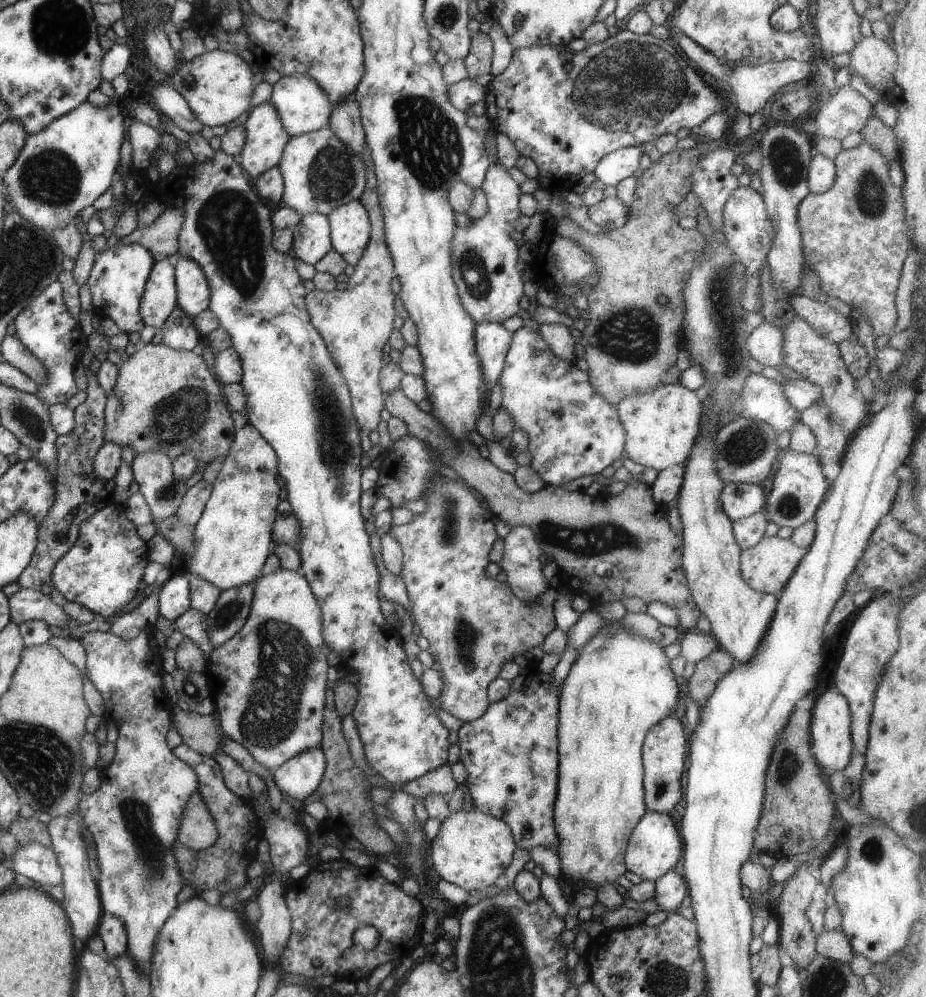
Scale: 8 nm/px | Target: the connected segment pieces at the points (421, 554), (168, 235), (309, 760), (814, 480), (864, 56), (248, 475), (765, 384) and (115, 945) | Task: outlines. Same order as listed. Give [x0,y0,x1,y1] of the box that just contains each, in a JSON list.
[[389,474,559,723],[117,206,185,256],[273,744,326,809],[764,450,828,529],[851,35,896,95],[185,422,278,591],[740,373,798,434],[97,910,127,961]]

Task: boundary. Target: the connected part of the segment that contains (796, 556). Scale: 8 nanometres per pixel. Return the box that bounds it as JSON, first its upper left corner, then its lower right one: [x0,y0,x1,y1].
[741,536,808,595]

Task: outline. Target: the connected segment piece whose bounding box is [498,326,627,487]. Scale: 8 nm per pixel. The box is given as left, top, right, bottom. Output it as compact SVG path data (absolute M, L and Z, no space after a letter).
M524 326L513 332L504 370L498 381L503 388L501 407L512 416L514 428L522 429L527 434L529 444L526 449L532 453L531 466L541 476L545 485L562 487L580 476L596 475L608 468L614 460L623 458L627 435L618 417L618 407L596 392L590 384L588 372L554 355L550 345L539 332L532 332Z

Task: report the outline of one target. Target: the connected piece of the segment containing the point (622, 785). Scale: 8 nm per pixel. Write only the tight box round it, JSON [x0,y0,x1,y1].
[554,620,680,889]

